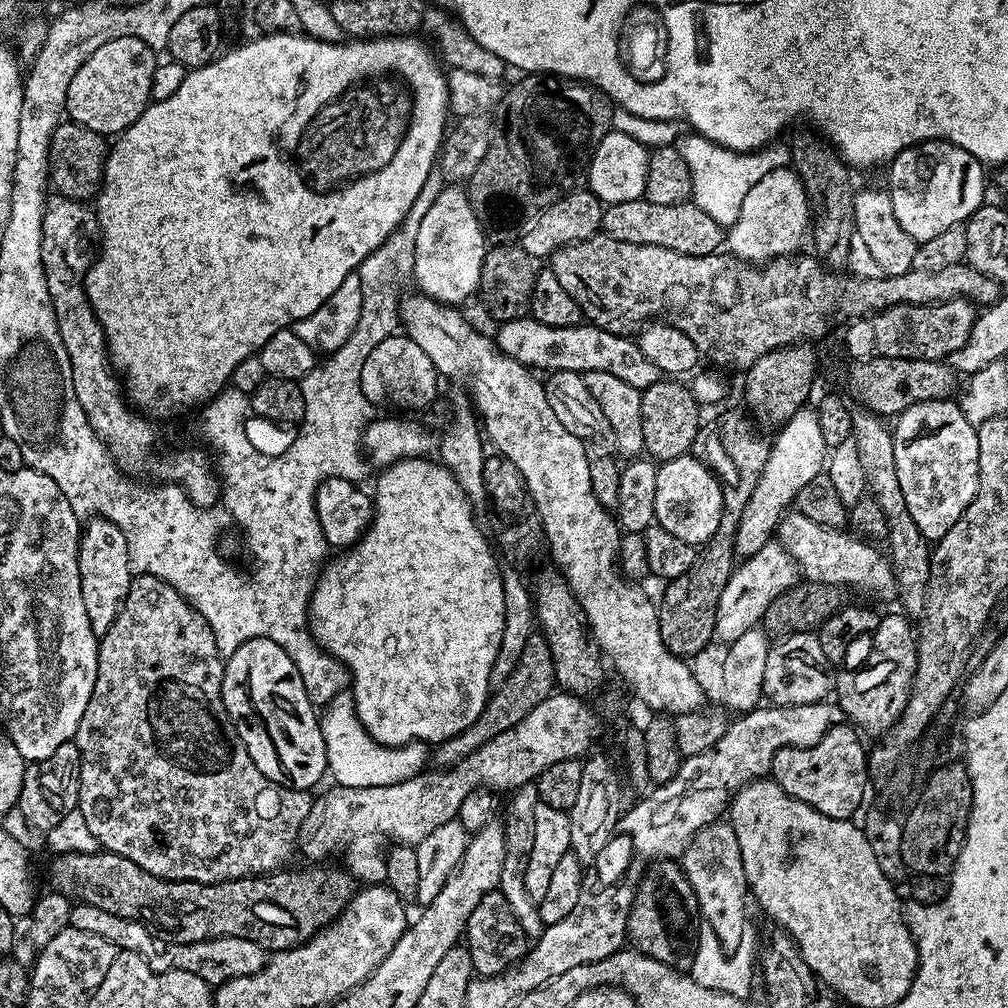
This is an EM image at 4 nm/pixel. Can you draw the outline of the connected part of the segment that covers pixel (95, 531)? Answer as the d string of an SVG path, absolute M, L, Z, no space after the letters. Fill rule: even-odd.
M92 518L83 525L78 550L78 574L82 586L82 602L86 605L86 618L90 618L90 630L94 630L97 638L105 636L124 607L124 599L134 575L128 557L126 534L114 526L114 522Z

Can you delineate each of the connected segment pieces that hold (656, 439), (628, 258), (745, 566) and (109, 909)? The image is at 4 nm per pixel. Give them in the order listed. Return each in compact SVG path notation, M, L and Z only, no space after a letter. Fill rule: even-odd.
M661 378L641 391L642 442L644 452L653 461L663 462L691 453L692 443L702 425L702 405L696 400L687 383L679 384L676 378Z
M597 234L577 244L567 244L565 248L559 248L550 258L550 271L554 274L554 278L558 278L558 282L561 286L565 288L566 294L570 294L570 298L574 298L574 302L578 302L583 319L587 321L588 324L598 327L602 331L610 331L613 332L614 335L627 337L629 334L632 334L632 331L635 333L641 326L647 325L649 322L662 317L663 323L672 324L678 330L682 330L682 334L686 334L686 338L690 338L690 342L694 342L694 346L700 351L701 357L703 357L705 361L713 360L713 362L717 364L715 367L720 370L724 370L724 367L747 370L754 362L758 362L758 358L762 358L762 354L770 354L775 348L782 348L790 344L798 344L801 342L816 342L812 340L816 340L819 336L827 334L828 319L830 319L831 316L859 318L873 312L880 312L882 309L889 308L890 306L898 306L899 304L940 304L943 300L954 300L957 298L961 300L970 300L977 306L987 306L989 304L995 304L1002 295L1001 285L991 280L986 274L974 270L966 262L947 264L938 270L918 270L917 268L913 268L911 272L898 274L897 276L882 275L878 278L864 278L851 274L840 276L844 274L837 274L835 271L826 270L825 265L821 263L815 255L802 255L803 254L796 254L791 258L772 259L757 266L755 263L739 260L737 256L731 254L691 256L690 254L680 254L678 250L666 250L666 246L642 246L634 242L618 242L618 238Z
M770 542L762 546L753 556L741 559L732 569L732 576L722 590L722 598L716 611L716 636L724 639L725 645L732 644L746 630L757 627L763 621L766 610L778 594L797 583L798 569L788 549L779 542Z
M103 850L90 854L62 852L53 860L56 861L52 864L51 887L55 891L69 898L79 898L90 906L98 906L98 910L106 910L106 914L118 914L127 920L139 920L141 924L147 924L178 942L200 942L218 936L233 936L258 942L265 950L293 948L331 924L354 895L353 877L343 867L308 866L305 872L273 870L267 874L243 876L241 880L203 884L189 880L163 880L142 870L142 866L130 862L130 858L122 858L118 854Z

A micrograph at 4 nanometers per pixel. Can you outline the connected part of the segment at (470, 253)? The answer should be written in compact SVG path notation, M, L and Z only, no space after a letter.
M444 186L434 206L422 218L414 242L410 269L421 293L449 306L463 305L467 296L475 297L480 286L480 271L486 251L485 229L468 201L467 191L460 186Z

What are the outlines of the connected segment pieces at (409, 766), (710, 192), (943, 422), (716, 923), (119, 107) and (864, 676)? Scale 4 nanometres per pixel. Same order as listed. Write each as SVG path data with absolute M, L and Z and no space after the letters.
M342 691L322 708L320 716L320 729L322 730L322 742L326 746L326 762L328 763L327 775L336 779L335 783L340 788L365 788L366 786L390 786L403 780L409 780L417 776L425 769L427 760L430 760L430 748L425 741L415 740L404 744L401 748L391 748L385 744L379 744L362 727L356 716L356 708L352 704L352 697L347 691Z
M699 134L685 135L678 147L682 158L686 158L686 166L690 166L694 203L725 226L731 226L738 218L742 202L746 194L750 194L750 186L775 168L785 167L790 160L787 147L765 146L754 152L735 152Z
M955 399L918 402L894 420L892 441L898 466L898 486L906 498L910 518L925 540L941 540L974 502L978 490L977 425L966 420Z
M715 822L705 825L700 832L689 842L688 848L682 857L682 867L688 880L692 883L692 888L696 892L696 897L700 903L700 911L703 919L708 919L710 931L720 940L721 946L725 950L734 950L742 942L742 934L746 930L744 924L744 895L749 895L748 879L744 877L744 867L742 866L742 854L738 850L738 838L734 834L731 823Z
M137 37L114 38L106 45L98 46L98 50L94 50L94 54L90 54L90 58L86 58L82 66L78 66L78 74L74 74L70 90L66 90L64 110L67 119L100 132L105 138L112 138L126 131L146 111L152 100L152 79L157 63L157 53Z
M895 611L889 616L881 615L870 637L872 653L865 658L864 665L853 672L844 672L841 676L839 673L834 680L834 696L845 717L865 733L883 734L895 723L906 706L916 673L917 633L913 621L903 611Z

